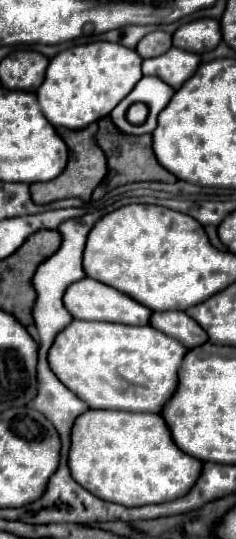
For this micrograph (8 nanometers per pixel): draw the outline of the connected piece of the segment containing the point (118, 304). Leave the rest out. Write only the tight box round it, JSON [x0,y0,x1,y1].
[64,278,150,326]

